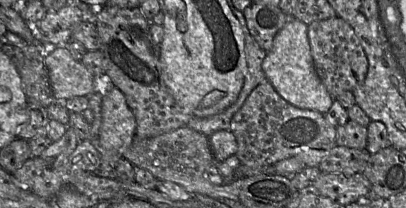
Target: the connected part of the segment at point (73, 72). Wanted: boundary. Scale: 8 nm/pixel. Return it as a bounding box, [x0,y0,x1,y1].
[45,47,96,100]

